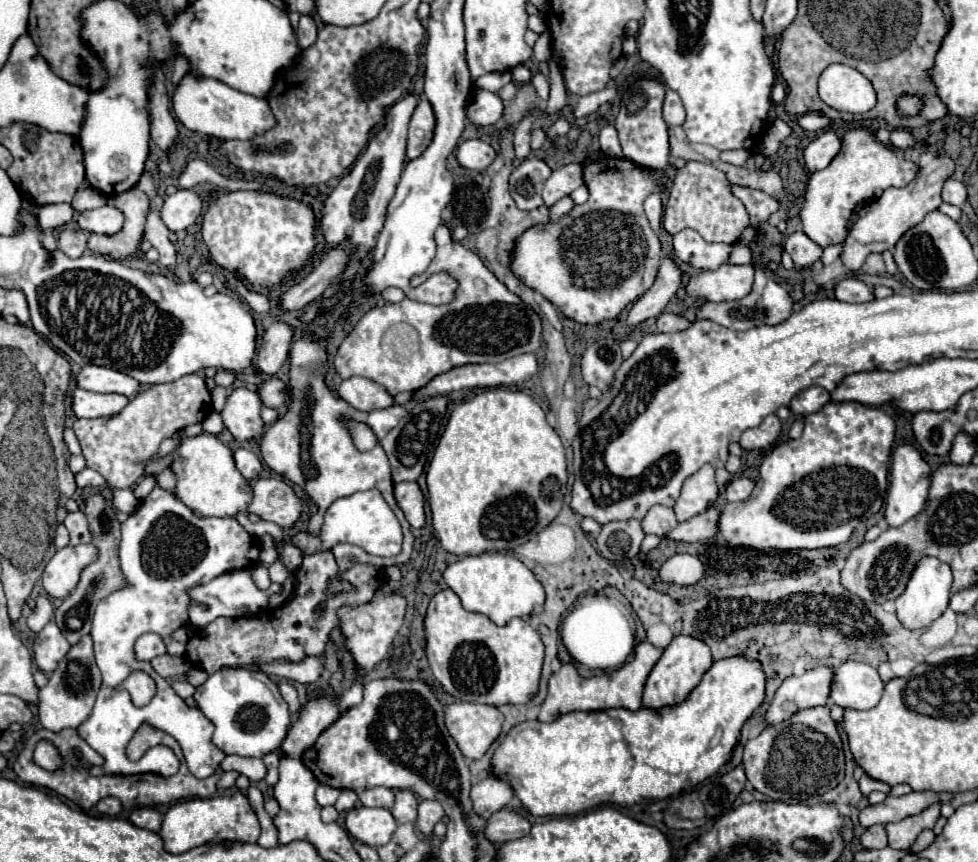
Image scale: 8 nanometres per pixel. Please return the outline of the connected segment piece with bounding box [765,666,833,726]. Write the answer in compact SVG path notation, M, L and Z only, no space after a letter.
M815 666L803 676L791 676L783 680L765 712L765 724L775 726L791 718L799 710L825 706L829 698L831 680L833 670L827 666Z

